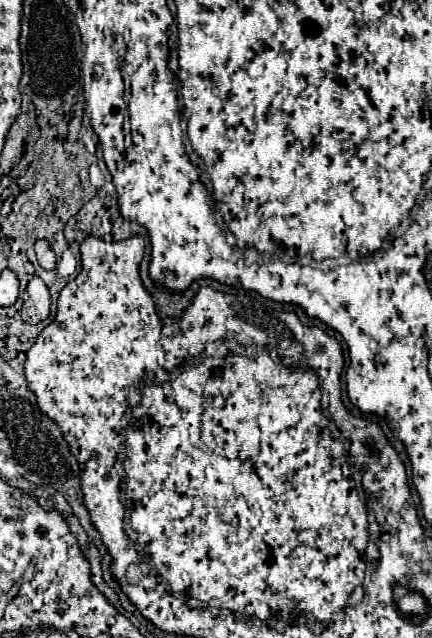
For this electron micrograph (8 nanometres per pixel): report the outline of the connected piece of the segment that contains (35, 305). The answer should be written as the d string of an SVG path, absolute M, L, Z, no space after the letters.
M33 276L25 290L21 318L27 324L39 324L49 316L49 306L51 306L51 298L49 298L49 290L47 290L45 282L41 278Z

